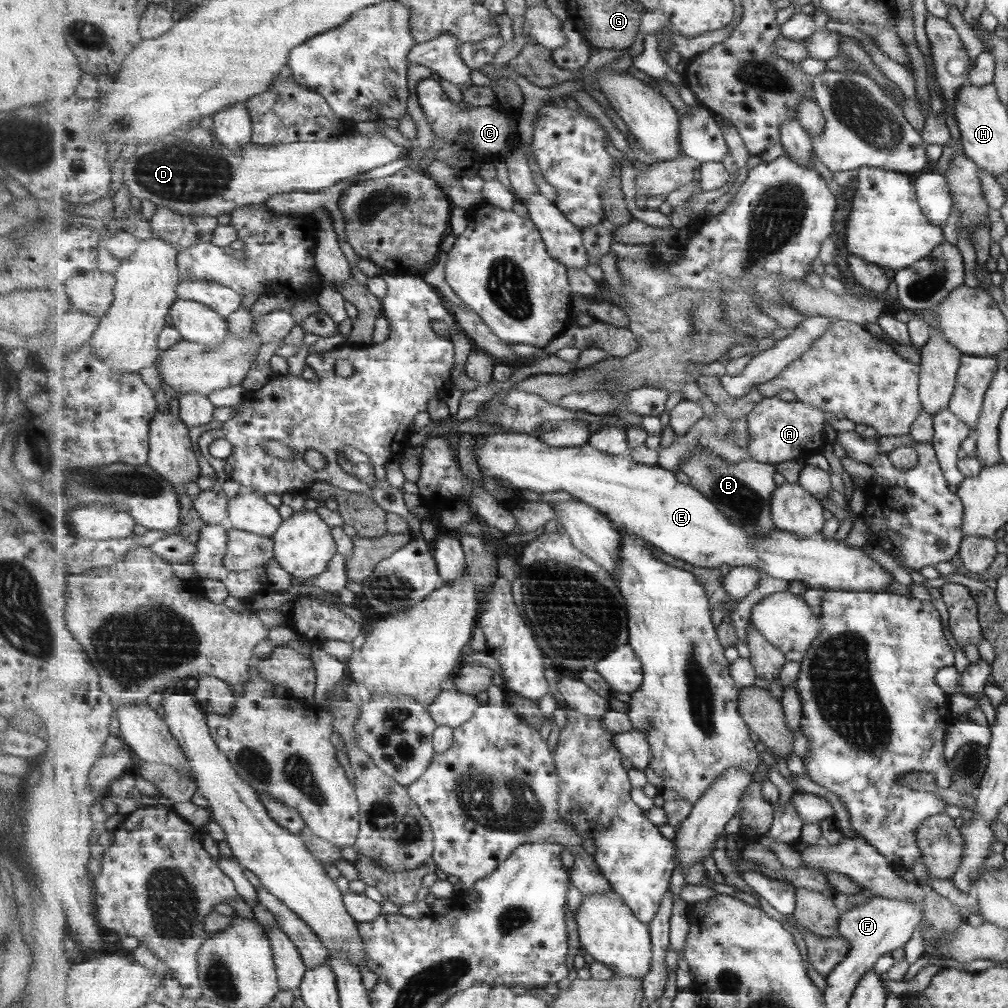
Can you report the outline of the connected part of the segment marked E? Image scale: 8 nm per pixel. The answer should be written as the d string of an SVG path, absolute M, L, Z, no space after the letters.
M492 433L476 436L476 459L483 475L497 479L506 487L514 490L532 490L544 497L548 492L565 490L574 500L581 501L607 515L620 532L641 536L643 540L654 544L660 551L701 568L719 568L730 566L739 568L749 566L763 573L787 582L802 581L807 589L824 589L826 591L853 590L854 592L889 592L892 577L869 556L862 548L849 547L843 541L834 538L829 541L820 532L811 538L798 534L774 530L768 536L748 536L745 528L734 523L713 504L700 490L691 484L677 480L675 471L661 466L647 466L633 459L630 453L610 455L591 446L589 443L580 447L557 448L547 446L537 434L527 433Z

